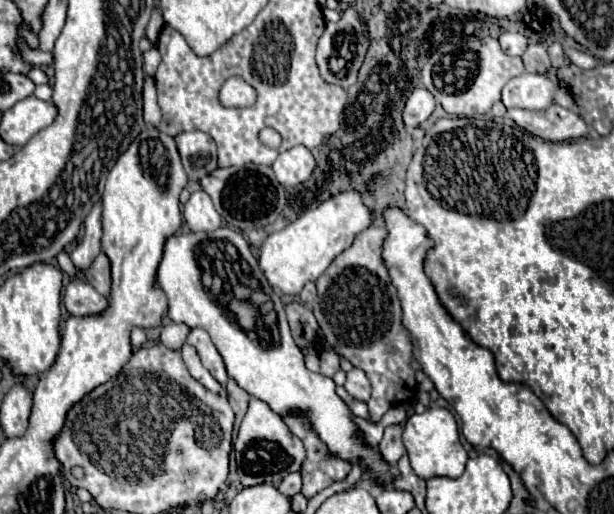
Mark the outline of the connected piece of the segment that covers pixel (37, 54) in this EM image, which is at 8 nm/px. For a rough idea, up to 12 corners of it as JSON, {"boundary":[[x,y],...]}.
{"boundary":[[22,42],[22,56],[36,66],[52,64],[52,52],[30,50]]}

